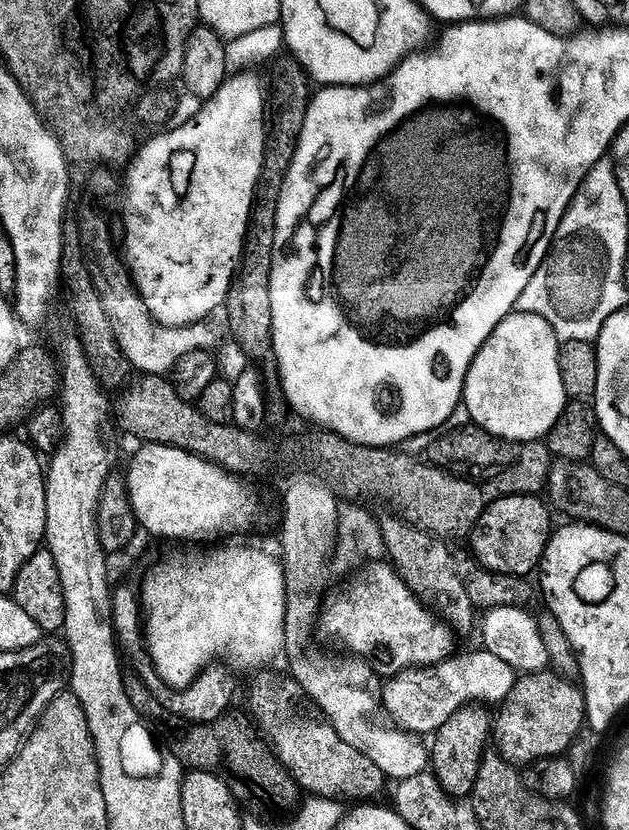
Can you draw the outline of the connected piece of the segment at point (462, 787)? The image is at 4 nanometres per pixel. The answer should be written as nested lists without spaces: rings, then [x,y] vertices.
[[[469,702],[452,714],[450,720],[442,725],[433,735],[432,748],[430,744],[429,763],[437,781],[451,796],[464,795],[477,780],[480,763],[484,759],[486,744],[492,736],[492,714],[483,705]]]

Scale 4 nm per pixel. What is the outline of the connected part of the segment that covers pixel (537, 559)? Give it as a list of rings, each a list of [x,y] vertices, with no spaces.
[[[535,495],[527,496],[504,496],[501,500],[495,500],[489,508],[484,509],[480,519],[476,521],[471,533],[472,552],[476,555],[475,562],[481,569],[496,572],[499,575],[512,575],[527,577],[530,573],[535,573],[542,563],[544,547],[550,539],[550,527],[548,528],[548,512],[550,508],[543,499]]]

